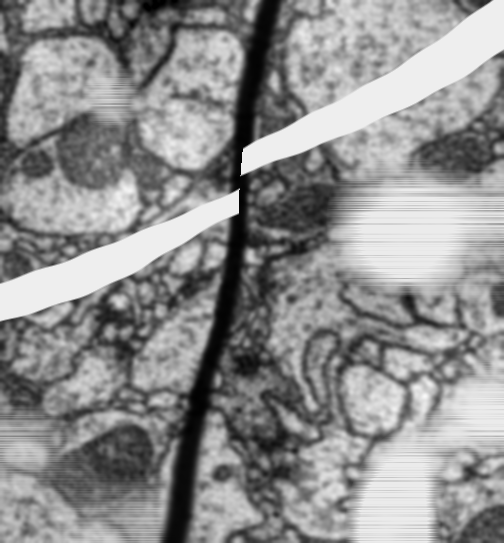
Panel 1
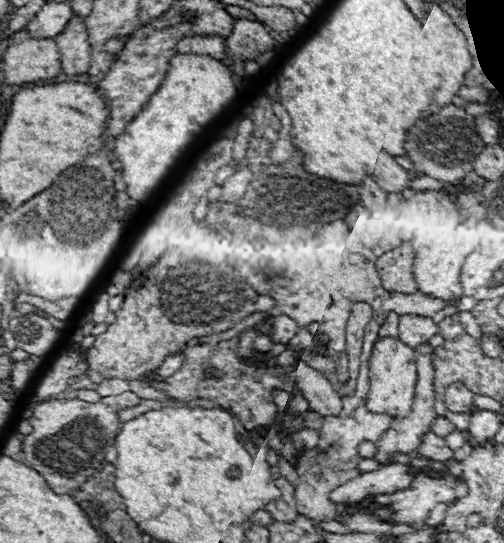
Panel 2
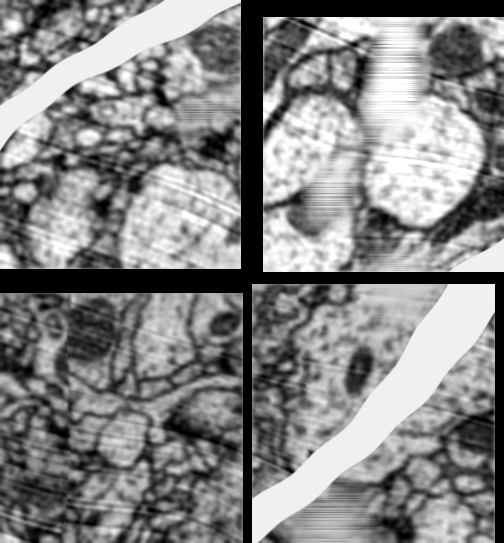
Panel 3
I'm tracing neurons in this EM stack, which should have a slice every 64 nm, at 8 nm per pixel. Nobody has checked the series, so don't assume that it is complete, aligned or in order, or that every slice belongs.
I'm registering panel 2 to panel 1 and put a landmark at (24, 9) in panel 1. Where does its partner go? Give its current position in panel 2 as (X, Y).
(3, 51)

